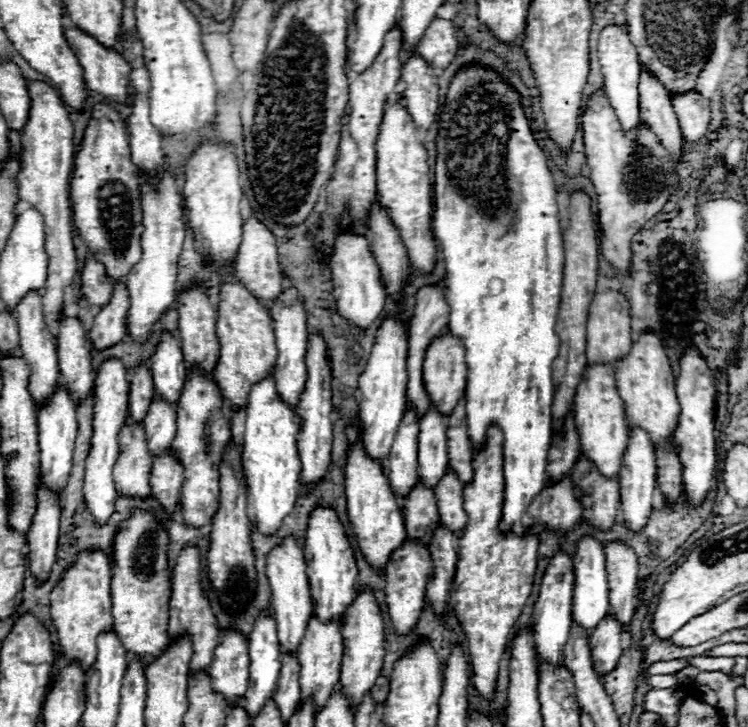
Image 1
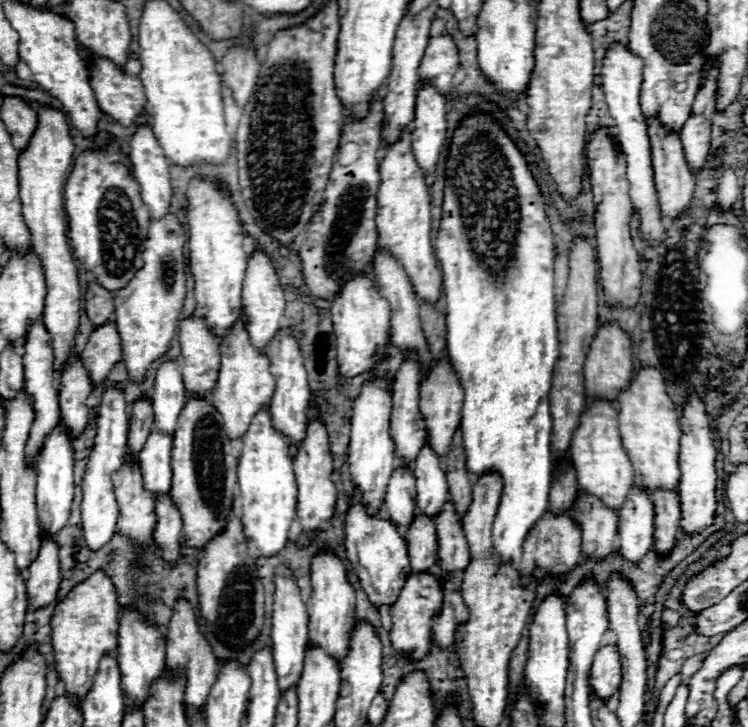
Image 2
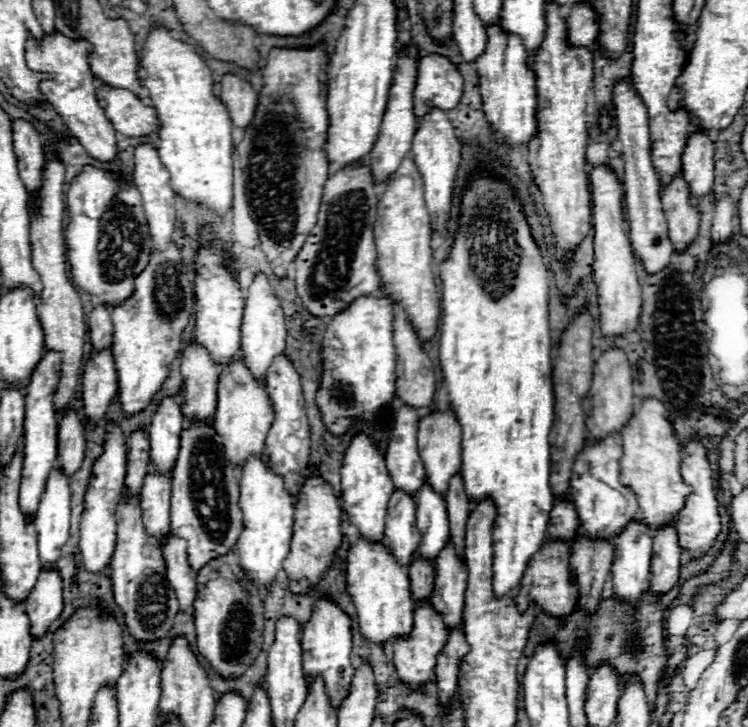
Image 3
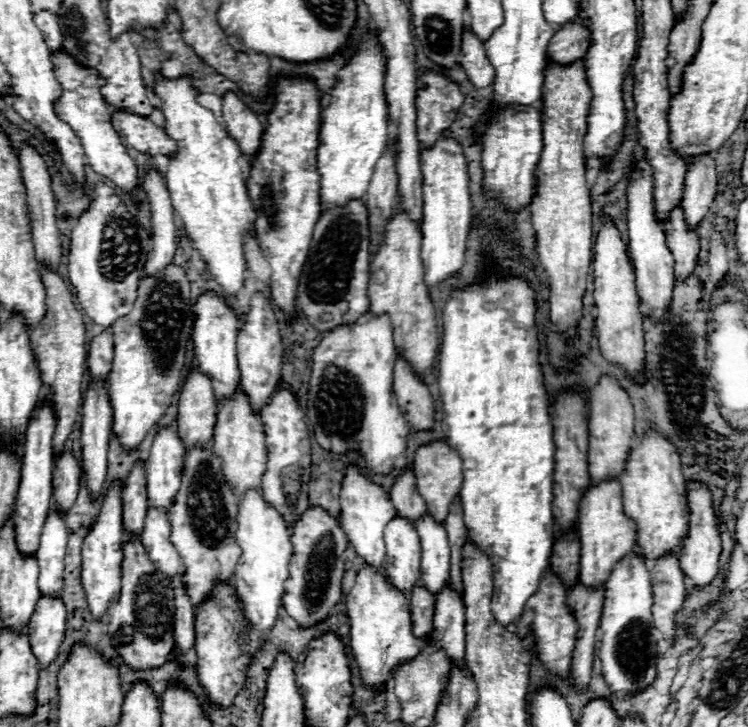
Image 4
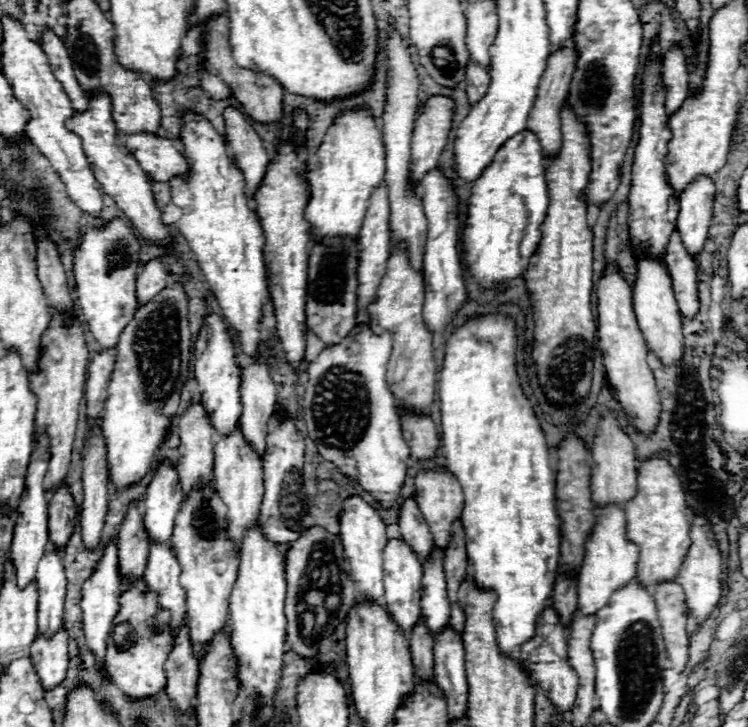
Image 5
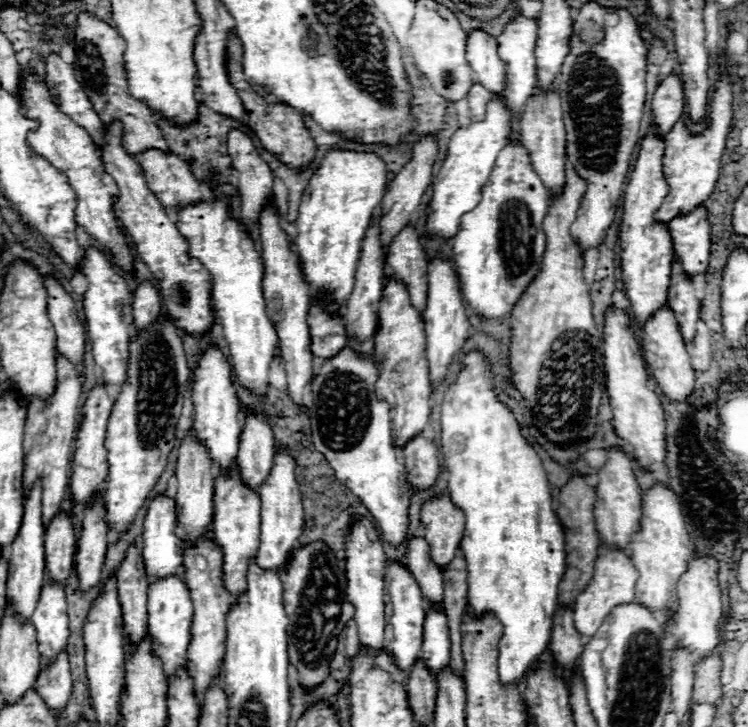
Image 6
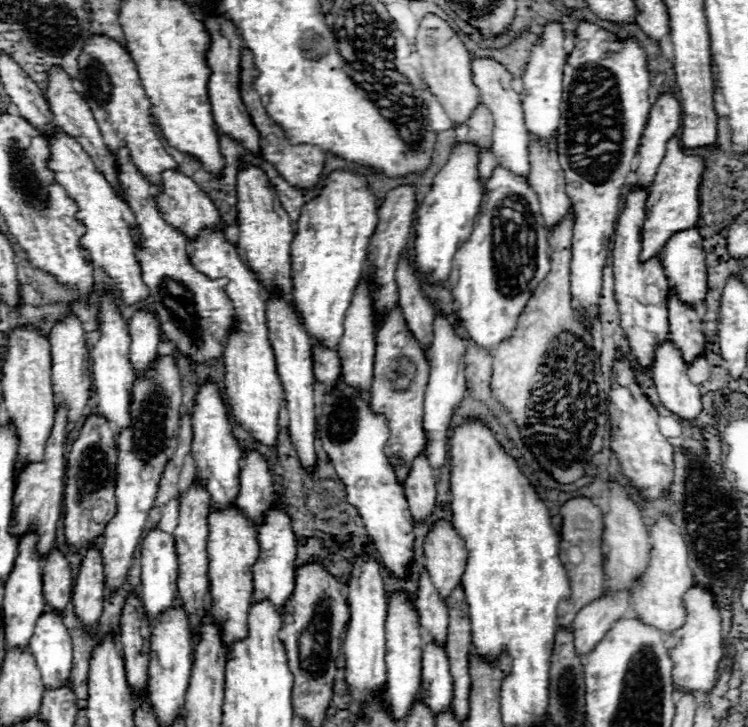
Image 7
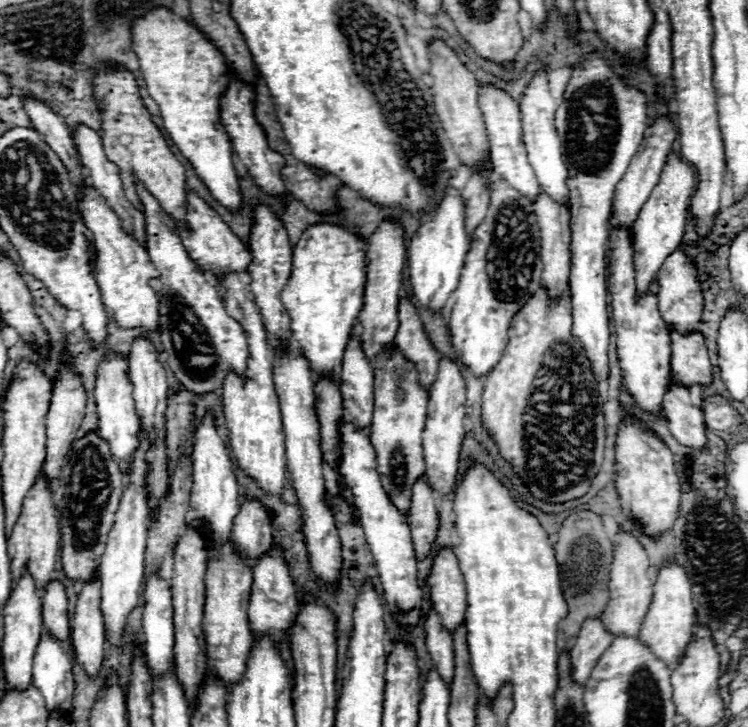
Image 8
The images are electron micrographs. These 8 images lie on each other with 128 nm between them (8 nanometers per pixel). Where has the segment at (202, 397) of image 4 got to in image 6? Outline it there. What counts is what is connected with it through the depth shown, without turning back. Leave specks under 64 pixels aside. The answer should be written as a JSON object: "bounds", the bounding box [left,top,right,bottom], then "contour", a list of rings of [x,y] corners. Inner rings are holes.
{"bounds":[176,430,214,540],"contour":[[[188,430],[182,438],[178,448],[178,464],[176,464],[176,478],[178,478],[178,494],[176,494],[176,516],[178,524],[184,530],[184,540],[196,540],[204,534],[212,520],[212,494],[214,494],[214,462],[210,458],[210,450],[202,444],[194,430]]]}

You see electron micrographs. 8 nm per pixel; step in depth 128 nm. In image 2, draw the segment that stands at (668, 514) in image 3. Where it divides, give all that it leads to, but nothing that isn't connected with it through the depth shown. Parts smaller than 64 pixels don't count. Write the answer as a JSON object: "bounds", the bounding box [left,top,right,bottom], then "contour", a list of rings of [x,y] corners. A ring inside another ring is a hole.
{"bounds":[618,368,680,492],"contour":[[[640,368],[626,390],[620,392],[618,396],[618,424],[620,424],[620,436],[622,444],[632,460],[632,468],[640,480],[640,484],[654,492],[658,486],[662,488],[678,488],[680,482],[680,470],[678,470],[678,446],[680,446],[680,426],[678,426],[678,412],[676,406],[672,404],[668,392],[666,392],[666,380],[658,368]]]}

